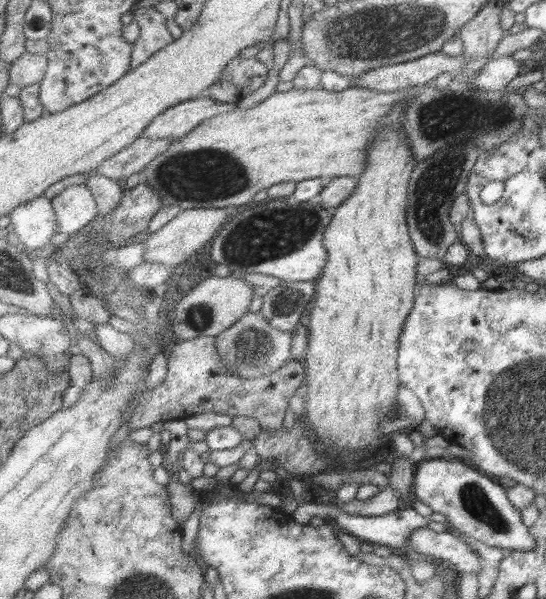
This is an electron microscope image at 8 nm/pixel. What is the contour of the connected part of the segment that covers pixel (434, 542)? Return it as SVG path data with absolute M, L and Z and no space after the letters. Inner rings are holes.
M428 527L416 528L408 543L415 552L444 560L459 572L466 570L466 574L477 575L483 562L462 536L451 529L434 532Z

